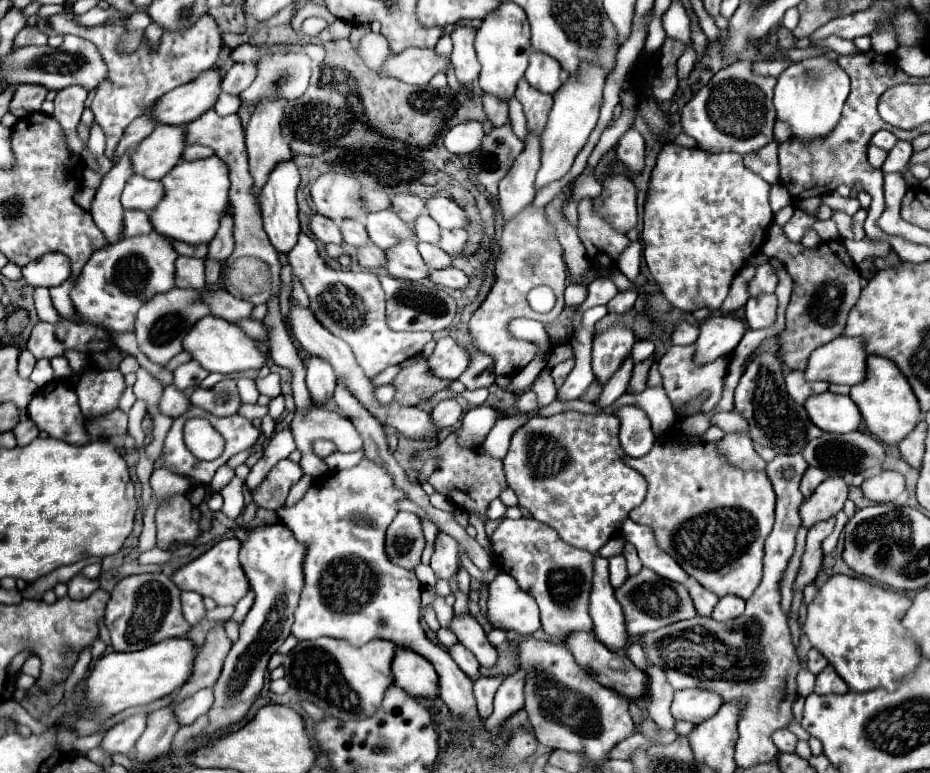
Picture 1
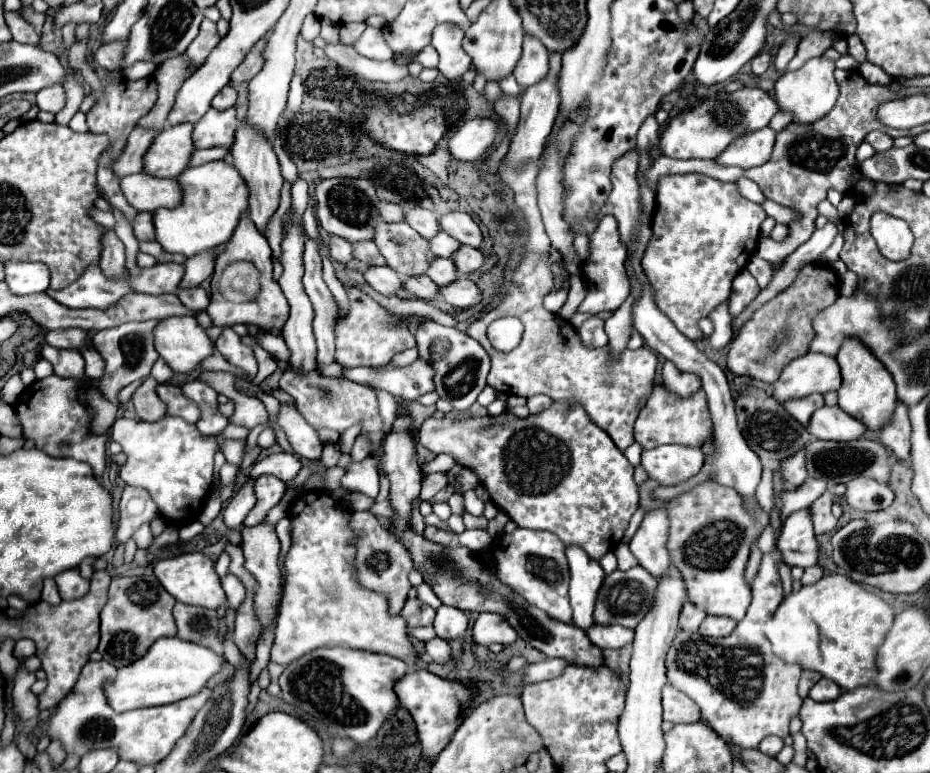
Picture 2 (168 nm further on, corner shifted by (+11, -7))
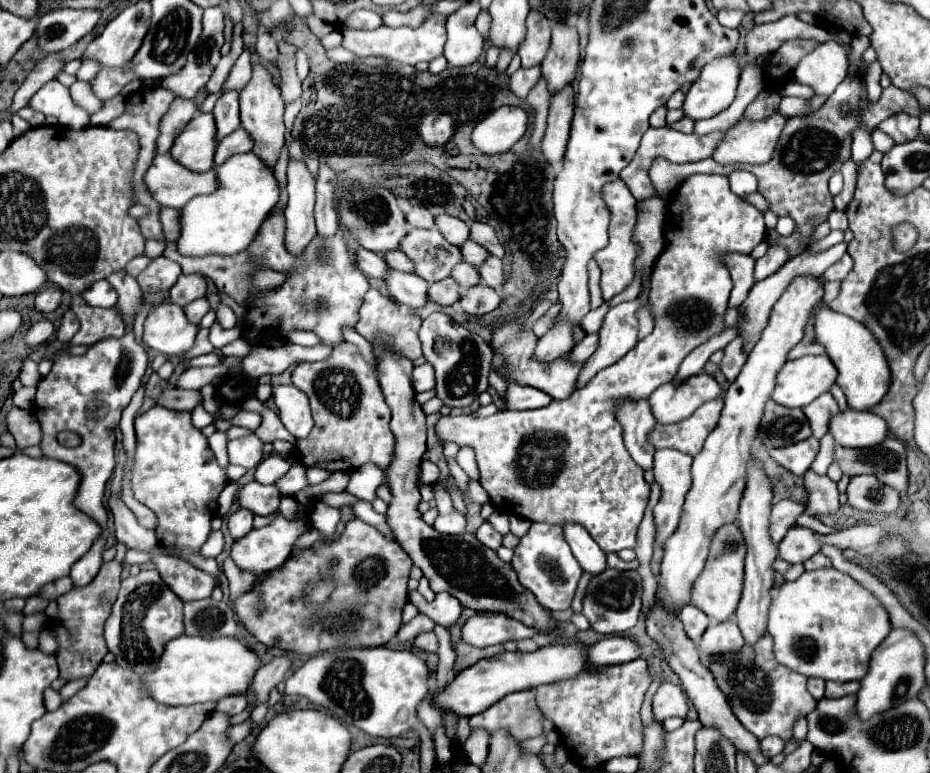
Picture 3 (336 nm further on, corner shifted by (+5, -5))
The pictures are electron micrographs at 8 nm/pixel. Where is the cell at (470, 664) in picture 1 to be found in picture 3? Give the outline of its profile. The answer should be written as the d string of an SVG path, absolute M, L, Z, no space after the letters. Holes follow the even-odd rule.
M425 632L425 634L419 634L415 638L415 646L425 650L425 652L431 652L431 654L437 654L439 650L439 640L435 636L435 632Z

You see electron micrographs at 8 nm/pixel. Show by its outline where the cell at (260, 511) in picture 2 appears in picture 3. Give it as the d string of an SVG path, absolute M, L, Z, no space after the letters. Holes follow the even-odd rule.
M249 482L245 484L239 494L237 500L243 508L249 508L251 512L259 514L259 516L269 516L273 512L279 510L279 502L281 502L281 492L275 484L259 484L259 482Z

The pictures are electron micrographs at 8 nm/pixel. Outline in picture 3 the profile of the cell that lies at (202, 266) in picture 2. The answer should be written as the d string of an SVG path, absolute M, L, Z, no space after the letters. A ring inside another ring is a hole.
M189 274L189 276L181 276L177 280L177 284L169 290L169 298L171 298L173 304L185 306L185 304L189 304L189 302L205 296L205 290L207 290L205 276Z

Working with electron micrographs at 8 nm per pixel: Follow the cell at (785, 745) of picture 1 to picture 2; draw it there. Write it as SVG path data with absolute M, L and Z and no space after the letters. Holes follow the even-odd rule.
M767 736L761 744L759 744L759 750L767 756L775 756L779 750L783 748L783 740L777 738L777 736Z

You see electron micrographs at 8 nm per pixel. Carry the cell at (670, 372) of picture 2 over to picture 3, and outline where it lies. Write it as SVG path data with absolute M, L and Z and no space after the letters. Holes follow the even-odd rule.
M699 372L679 384L675 384L675 380L661 384L649 396L649 402L657 422L673 424L691 416L703 402L719 398L721 392L723 390L713 376Z

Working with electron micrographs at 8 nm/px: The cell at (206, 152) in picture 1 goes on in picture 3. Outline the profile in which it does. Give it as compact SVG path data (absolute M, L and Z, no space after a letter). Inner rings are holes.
M243 128L235 130L231 136L225 136L215 150L215 164L223 164L233 154L243 154L251 150L251 138Z

